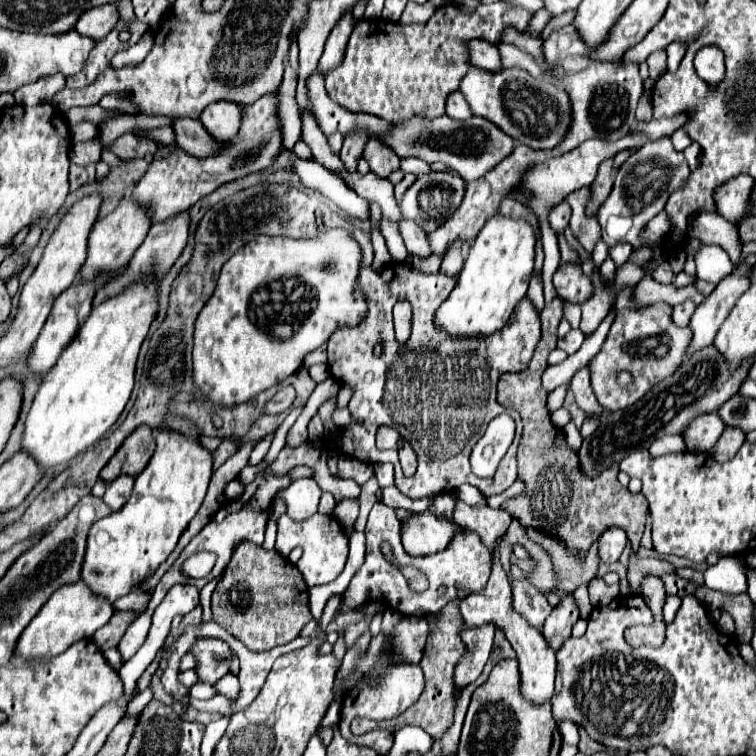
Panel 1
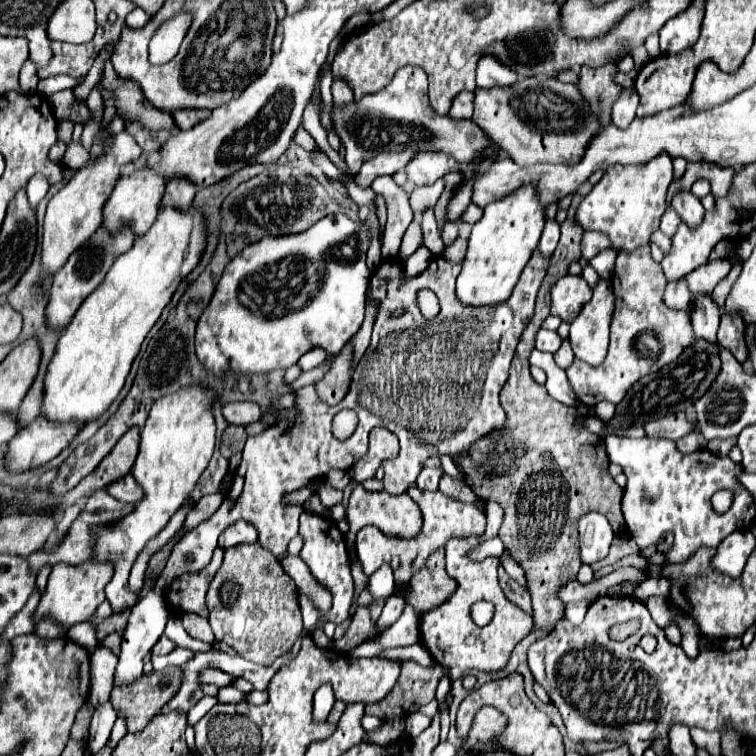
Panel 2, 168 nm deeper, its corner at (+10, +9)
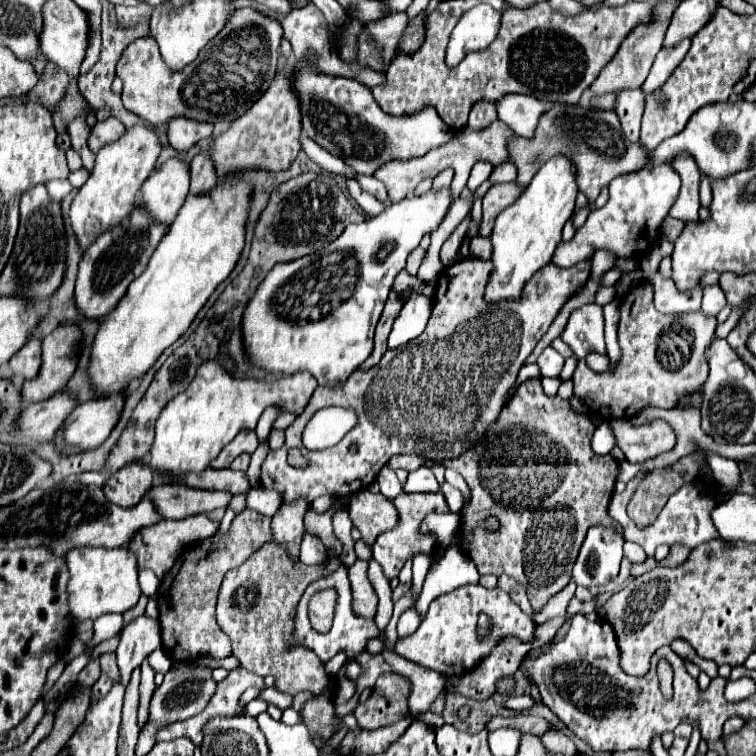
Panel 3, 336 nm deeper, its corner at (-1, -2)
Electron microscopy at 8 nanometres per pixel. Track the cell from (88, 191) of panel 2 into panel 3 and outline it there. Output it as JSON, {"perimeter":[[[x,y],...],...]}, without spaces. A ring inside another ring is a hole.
{"perimeter":[[[138,123],[126,129],[118,141],[104,145],[96,153],[94,171],[90,173],[88,181],[78,189],[70,207],[70,223],[82,251],[86,251],[102,231],[106,231],[108,227],[114,227],[116,223],[120,223],[130,215],[136,203],[136,195],[142,183],[152,173],[160,151],[162,151],[162,143],[158,135],[148,125]]]}

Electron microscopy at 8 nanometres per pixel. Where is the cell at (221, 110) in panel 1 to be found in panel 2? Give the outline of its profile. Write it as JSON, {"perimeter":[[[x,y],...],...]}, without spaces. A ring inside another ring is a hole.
{"perimeter":[[[189,108],[189,110],[177,110],[177,112],[173,112],[175,124],[181,130],[189,130],[195,124],[199,124],[201,120],[207,120],[209,116],[211,116],[211,110],[203,110],[203,108]]]}

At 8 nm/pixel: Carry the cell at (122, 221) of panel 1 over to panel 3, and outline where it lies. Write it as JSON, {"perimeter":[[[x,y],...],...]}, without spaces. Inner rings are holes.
{"perimeter":[[[180,159],[160,165],[140,189],[142,201],[158,223],[170,225],[186,201],[190,187],[190,167]]]}

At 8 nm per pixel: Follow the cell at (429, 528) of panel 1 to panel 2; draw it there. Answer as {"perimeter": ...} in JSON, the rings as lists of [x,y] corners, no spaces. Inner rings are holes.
{"perimeter":[[[357,486],[351,494],[349,500],[349,510],[347,510],[347,520],[349,520],[349,532],[347,532],[347,540],[351,544],[355,544],[355,534],[359,528],[371,524],[377,526],[381,532],[389,534],[389,536],[399,536],[403,540],[415,538],[421,532],[421,524],[423,524],[423,516],[419,506],[411,500],[409,494],[401,494],[401,496],[389,496],[385,490],[383,492],[367,492],[363,486]]]}

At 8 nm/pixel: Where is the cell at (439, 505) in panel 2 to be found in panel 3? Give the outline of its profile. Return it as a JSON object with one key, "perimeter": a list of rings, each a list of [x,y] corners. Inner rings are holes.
{"perimeter":[[[442,491],[438,493],[400,493],[396,499],[394,499],[394,507],[398,511],[398,525],[392,529],[392,531],[386,531],[382,533],[376,543],[374,543],[374,559],[382,565],[382,571],[388,579],[392,577],[398,577],[404,561],[410,557],[410,555],[416,555],[418,551],[424,551],[424,553],[434,553],[436,549],[436,541],[434,539],[424,539],[420,533],[418,533],[418,527],[420,523],[424,521],[424,517],[432,511],[438,511],[438,513],[448,513],[448,505],[446,505],[446,499],[442,495]]]}

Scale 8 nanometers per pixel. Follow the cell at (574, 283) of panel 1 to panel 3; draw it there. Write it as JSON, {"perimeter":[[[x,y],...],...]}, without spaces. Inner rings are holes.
{"perimeter":[[[590,303],[574,311],[562,333],[562,341],[572,349],[578,359],[584,359],[588,353],[606,355],[602,307]]]}

